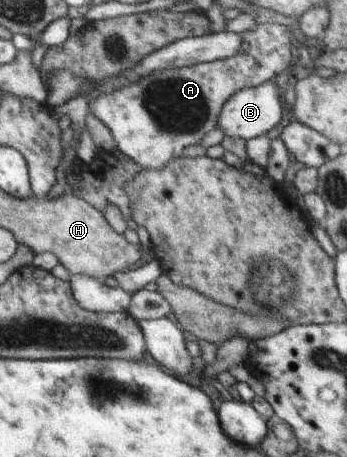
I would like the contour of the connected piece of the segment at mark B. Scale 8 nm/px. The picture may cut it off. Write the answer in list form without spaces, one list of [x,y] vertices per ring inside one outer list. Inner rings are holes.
[[[271,80],[259,84],[259,86],[251,86],[251,88],[243,88],[243,90],[235,92],[234,97],[223,108],[219,119],[219,128],[223,130],[225,136],[241,138],[245,141],[268,133],[282,120],[283,109],[280,96],[282,95],[279,92],[277,82]]]

